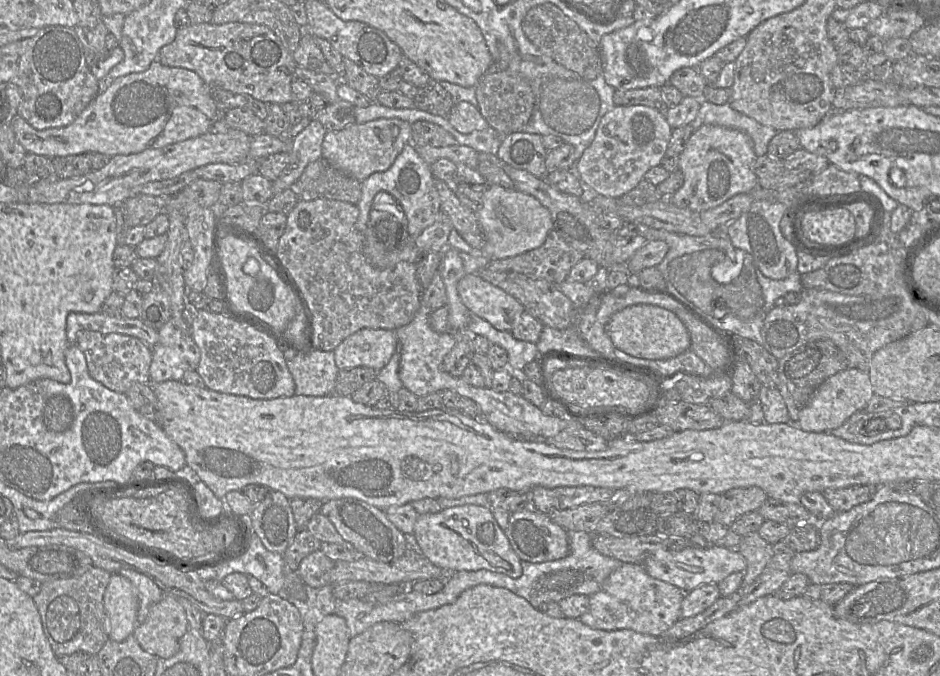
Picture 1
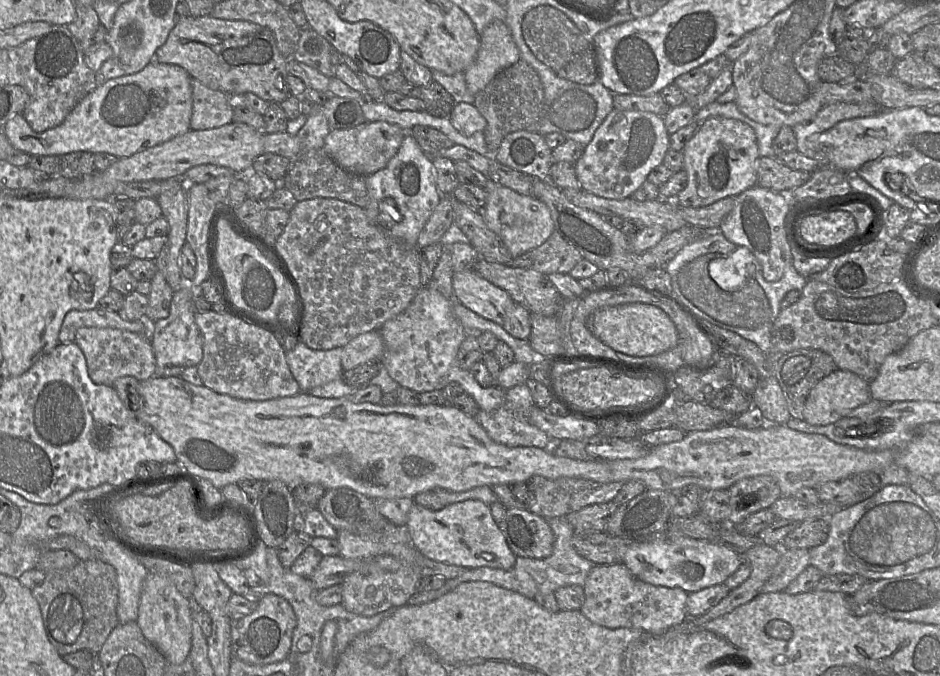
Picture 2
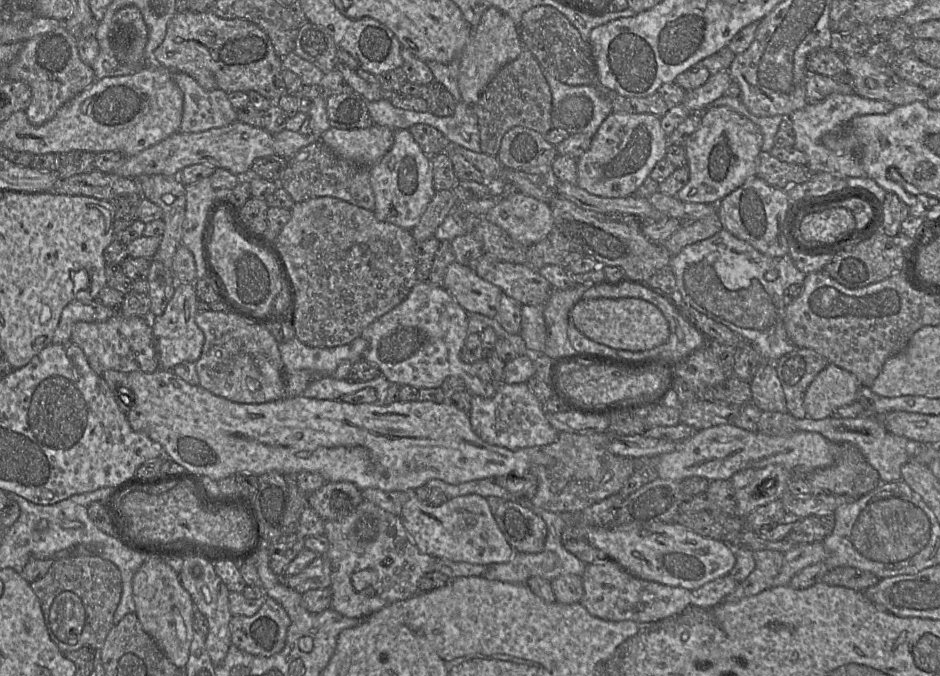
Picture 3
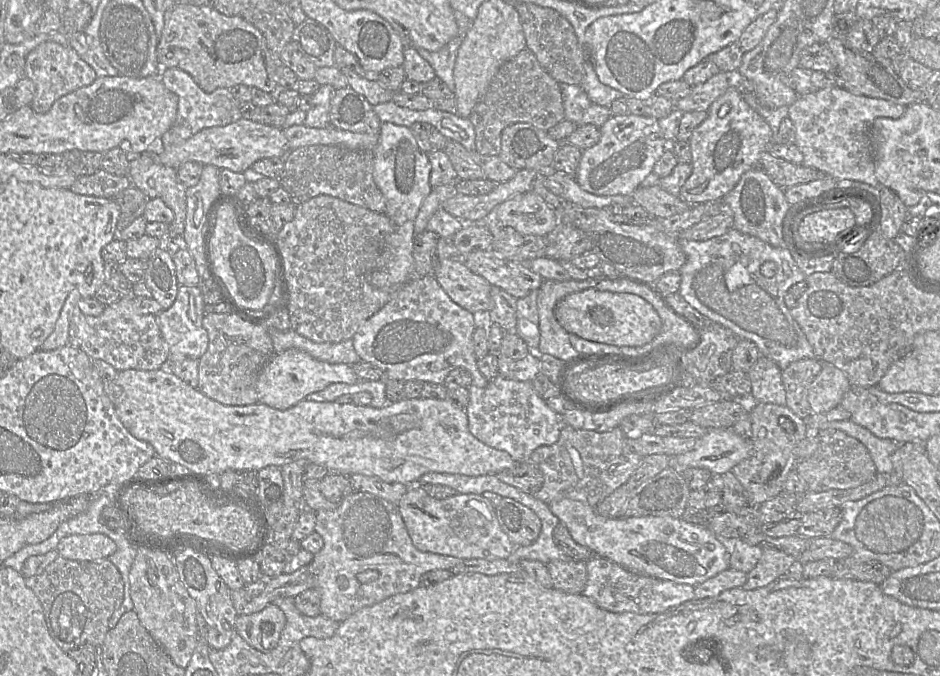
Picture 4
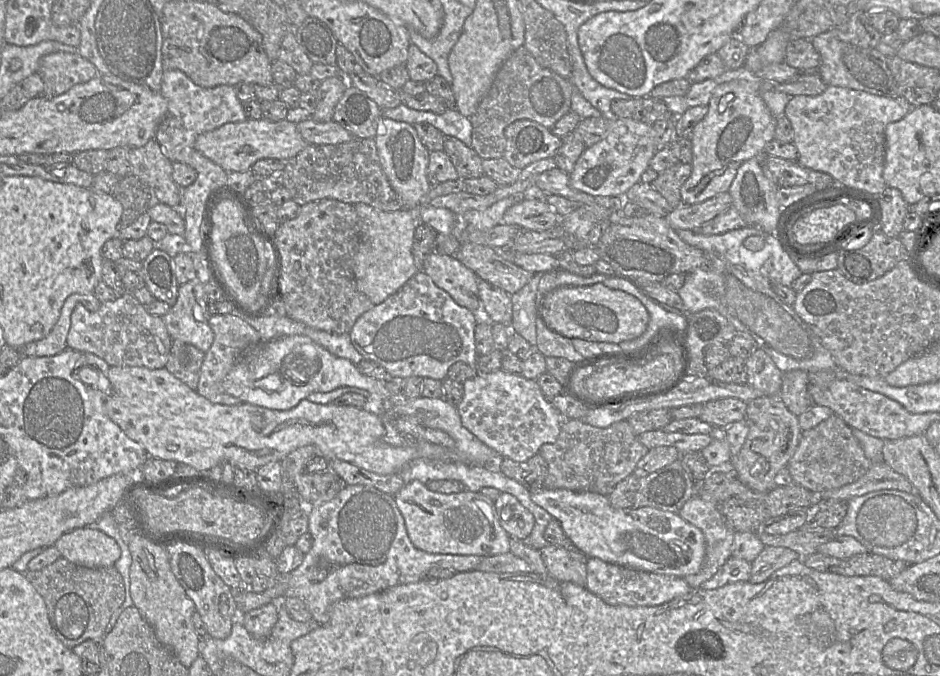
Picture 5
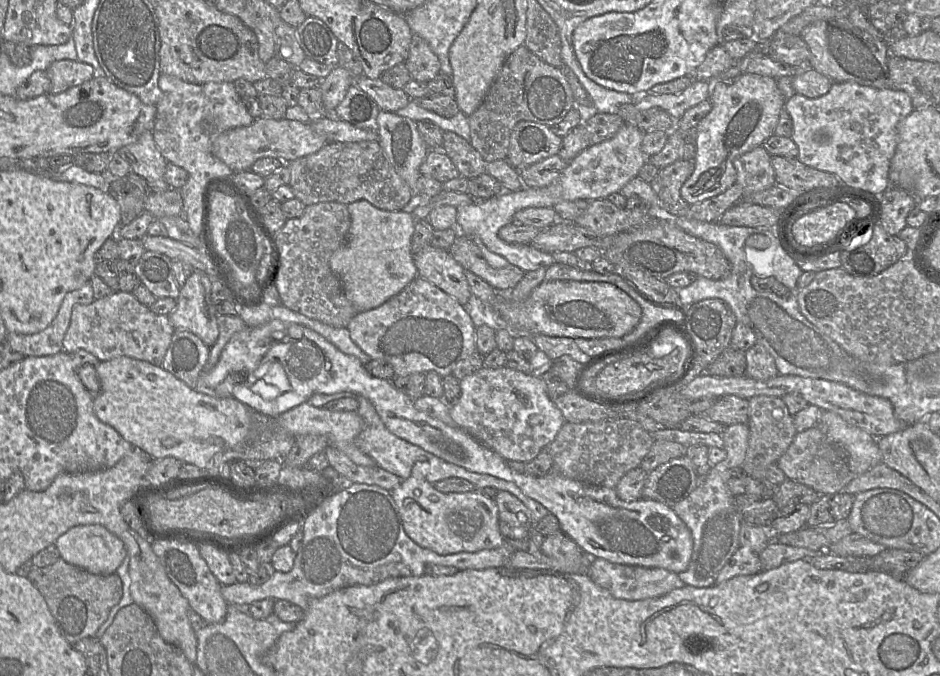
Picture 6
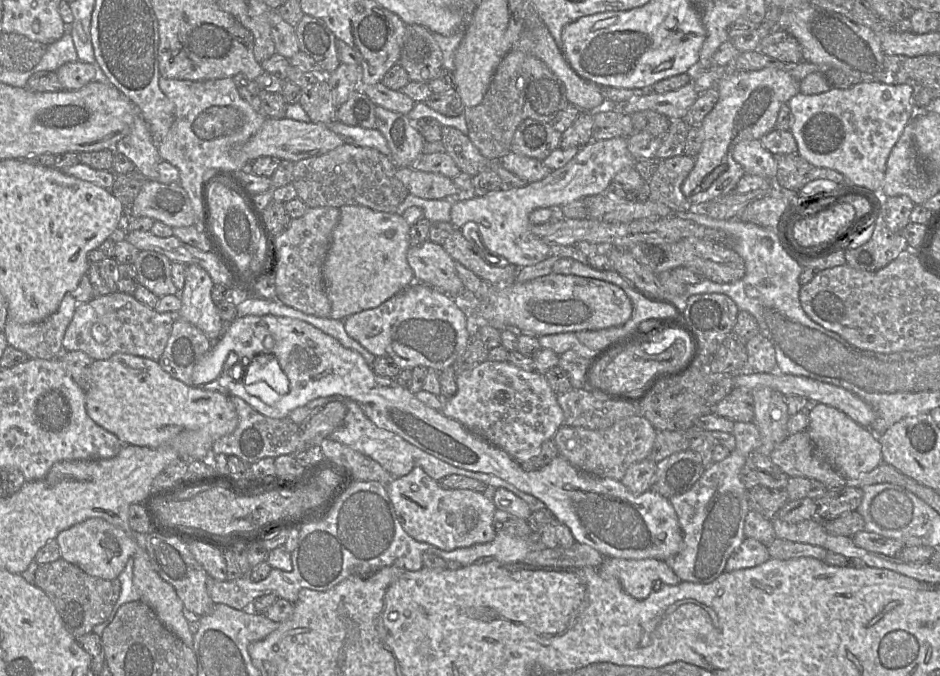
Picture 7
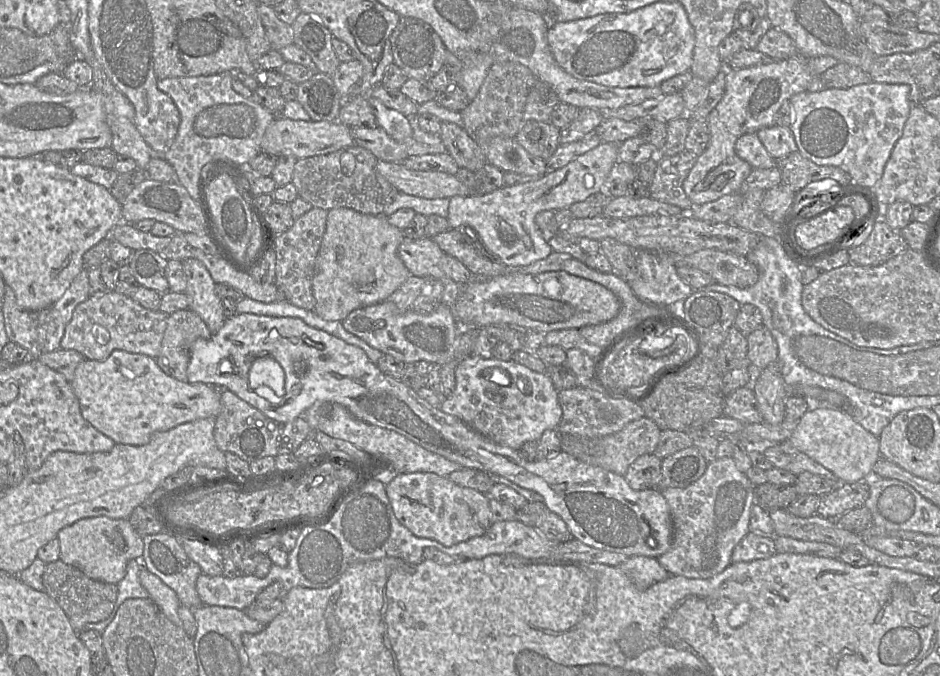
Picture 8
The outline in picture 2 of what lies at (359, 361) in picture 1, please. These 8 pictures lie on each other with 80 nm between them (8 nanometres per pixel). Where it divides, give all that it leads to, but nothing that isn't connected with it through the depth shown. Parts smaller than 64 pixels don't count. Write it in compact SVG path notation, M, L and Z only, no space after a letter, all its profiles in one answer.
M378 330L360 334L343 347L341 366L348 371L358 365L379 362L384 353L384 342Z

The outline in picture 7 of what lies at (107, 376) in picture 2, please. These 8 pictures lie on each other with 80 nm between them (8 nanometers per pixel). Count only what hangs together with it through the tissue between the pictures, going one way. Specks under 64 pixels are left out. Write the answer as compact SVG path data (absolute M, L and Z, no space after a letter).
M111 291L76 308L62 341L63 351L83 351L94 360L107 360L116 353L126 353L158 362L168 342L175 315L158 313L131 294Z

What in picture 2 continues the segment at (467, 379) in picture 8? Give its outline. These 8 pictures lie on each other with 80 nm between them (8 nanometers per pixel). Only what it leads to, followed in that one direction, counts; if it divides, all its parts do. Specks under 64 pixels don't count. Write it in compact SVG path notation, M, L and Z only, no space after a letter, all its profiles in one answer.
M520 384L505 391L505 401L493 411L479 410L476 420L496 443L508 447L537 447L550 451L550 437L536 426L529 423L529 411L534 405L527 385Z

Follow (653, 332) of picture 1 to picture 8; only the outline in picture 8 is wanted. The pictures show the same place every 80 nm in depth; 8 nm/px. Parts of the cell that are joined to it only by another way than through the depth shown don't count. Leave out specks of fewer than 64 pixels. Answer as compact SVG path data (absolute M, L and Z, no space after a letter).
M563 270L539 274L510 273L478 278L464 285L463 294L452 306L458 325L518 325L527 329L527 332L546 334L555 330L602 324L615 318L621 309L621 302L612 291Z

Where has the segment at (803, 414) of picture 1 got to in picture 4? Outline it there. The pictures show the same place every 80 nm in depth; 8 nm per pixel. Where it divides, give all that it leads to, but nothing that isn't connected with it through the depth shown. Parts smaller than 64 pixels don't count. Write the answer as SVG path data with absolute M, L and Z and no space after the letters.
M822 361L822 369L808 390L808 402L812 413L826 413L837 407L850 387L843 371L831 363Z

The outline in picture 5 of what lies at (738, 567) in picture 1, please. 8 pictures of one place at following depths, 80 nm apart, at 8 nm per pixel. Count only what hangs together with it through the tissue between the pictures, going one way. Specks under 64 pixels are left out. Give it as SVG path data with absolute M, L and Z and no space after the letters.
M545 488L530 491L534 503L545 509L561 523L566 536L574 546L588 558L599 558L604 562L635 570L685 578L696 574L705 558L705 537L696 526L685 521L678 513L653 507L617 509L610 505L607 496L593 492L574 492L567 489Z

